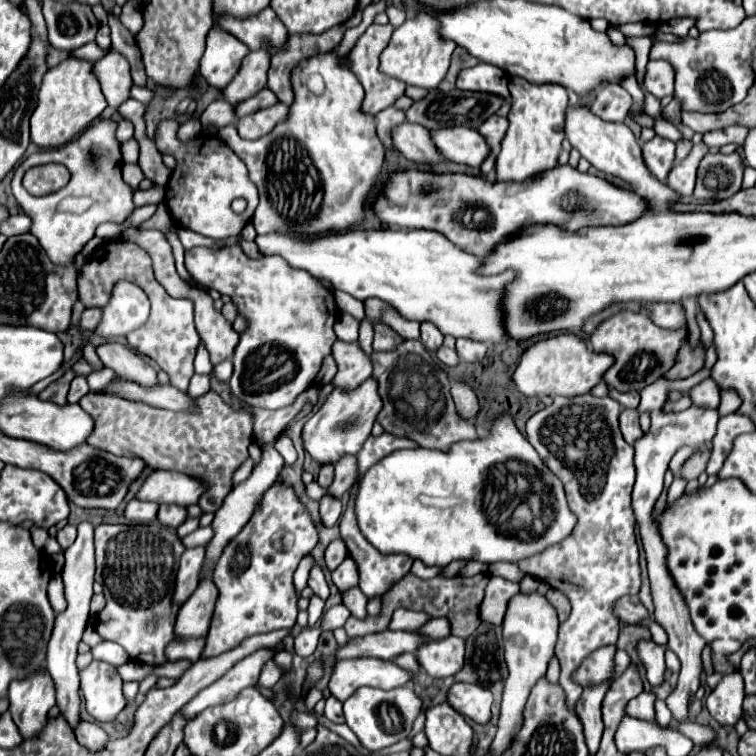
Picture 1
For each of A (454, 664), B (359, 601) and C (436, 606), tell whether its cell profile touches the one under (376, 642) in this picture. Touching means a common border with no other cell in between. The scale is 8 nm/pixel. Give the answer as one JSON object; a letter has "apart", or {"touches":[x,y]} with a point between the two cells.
{"A":{"touches":[420,645]},"B":"apart","C":{"touches":[368,634]}}

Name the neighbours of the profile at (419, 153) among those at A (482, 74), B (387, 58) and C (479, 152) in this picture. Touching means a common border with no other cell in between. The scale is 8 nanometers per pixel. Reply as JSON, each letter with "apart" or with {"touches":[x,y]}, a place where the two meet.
{"A":"apart","B":"apart","C":{"touches":[435,146]}}

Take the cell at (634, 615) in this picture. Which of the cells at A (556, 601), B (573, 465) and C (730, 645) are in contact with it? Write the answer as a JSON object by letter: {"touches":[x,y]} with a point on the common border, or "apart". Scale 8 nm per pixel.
{"A":"apart","B":{"touches":[617,601]},"C":"apart"}

